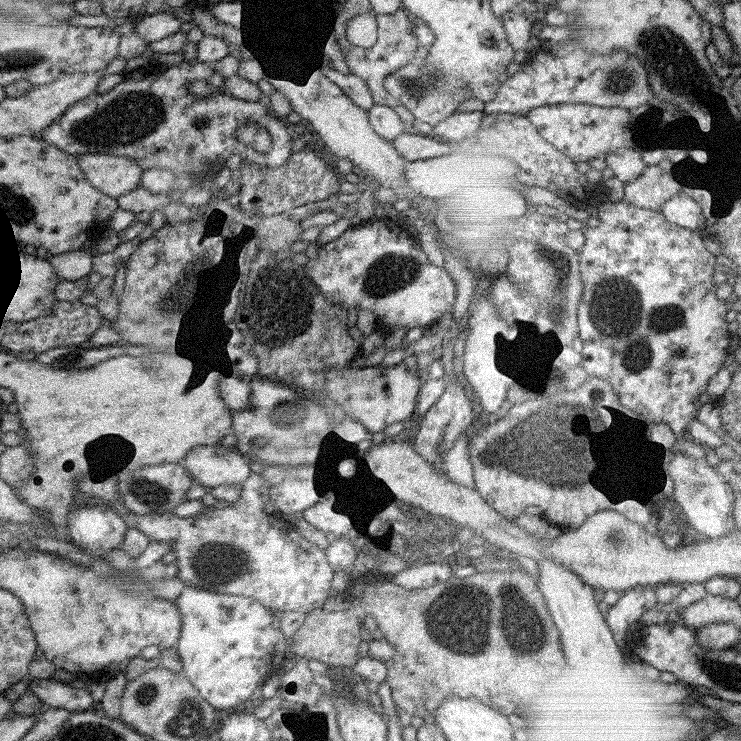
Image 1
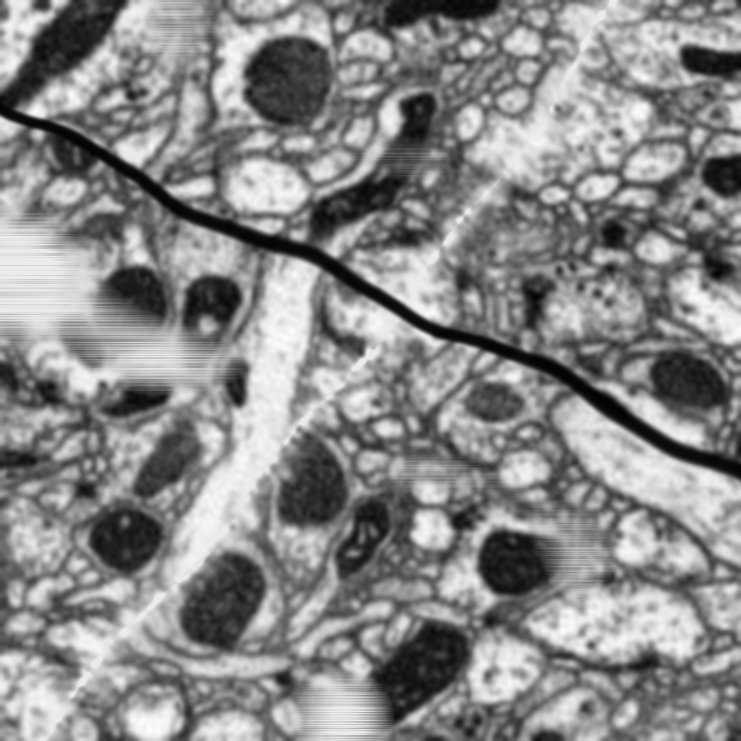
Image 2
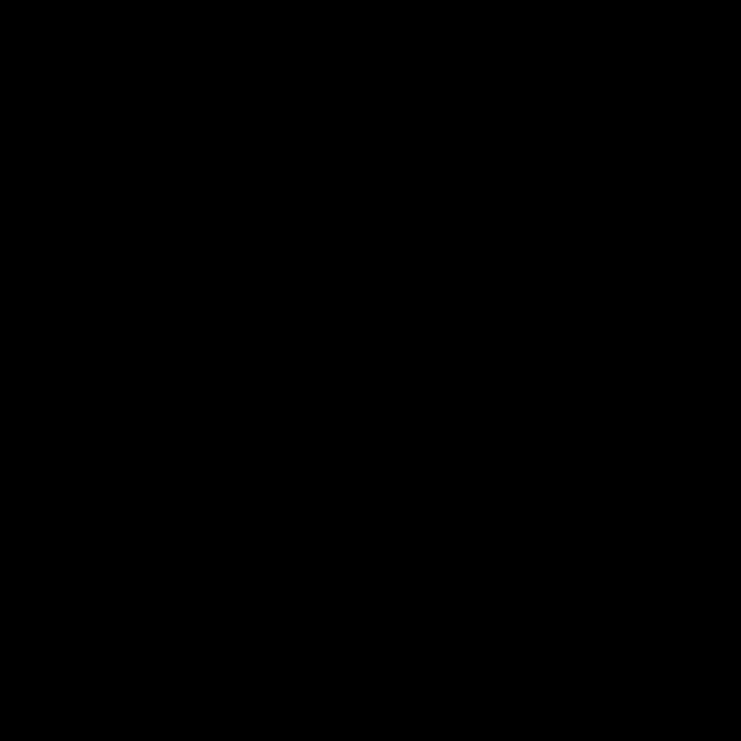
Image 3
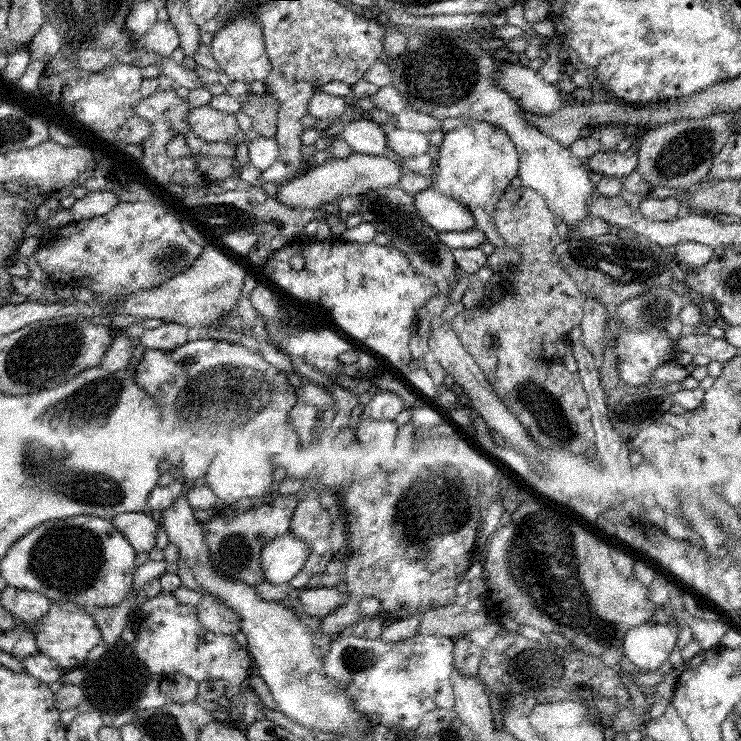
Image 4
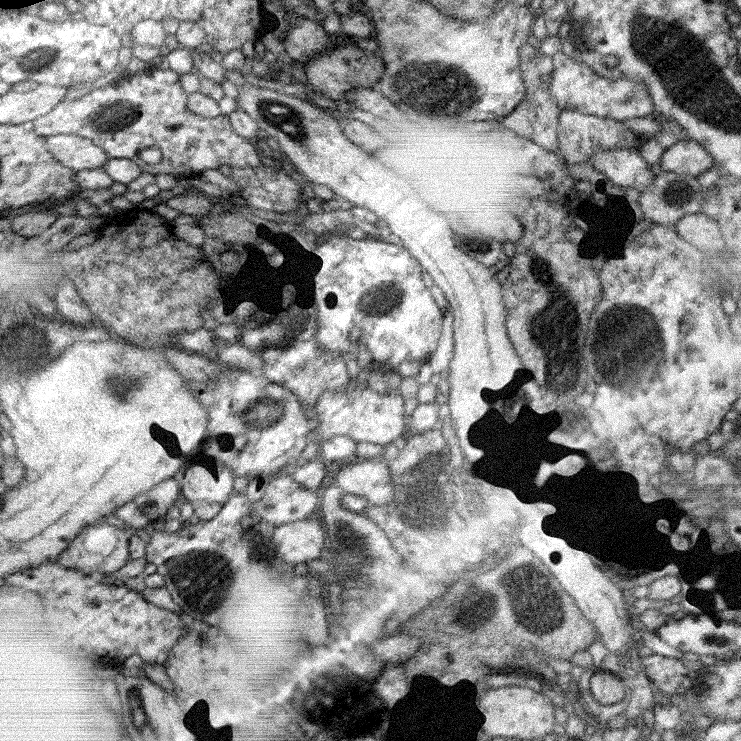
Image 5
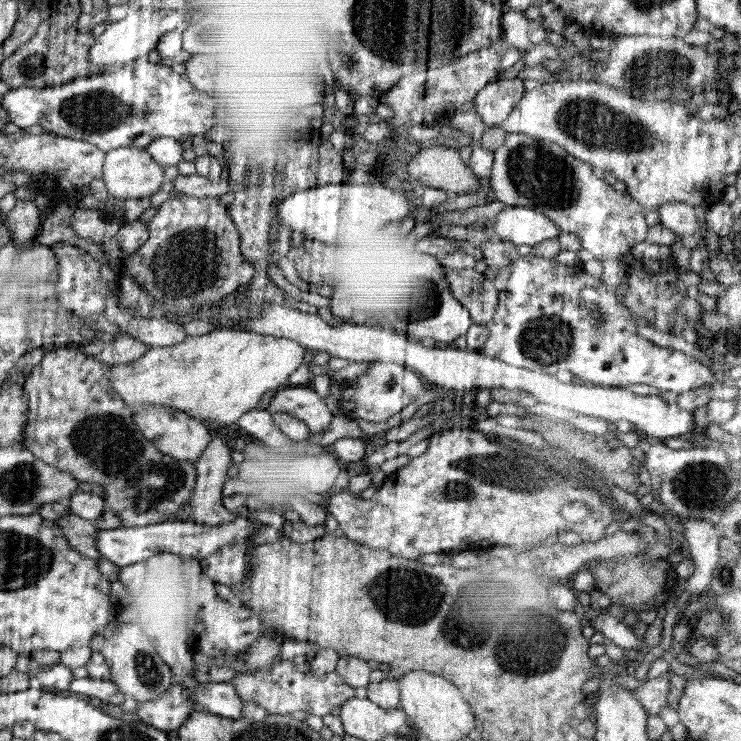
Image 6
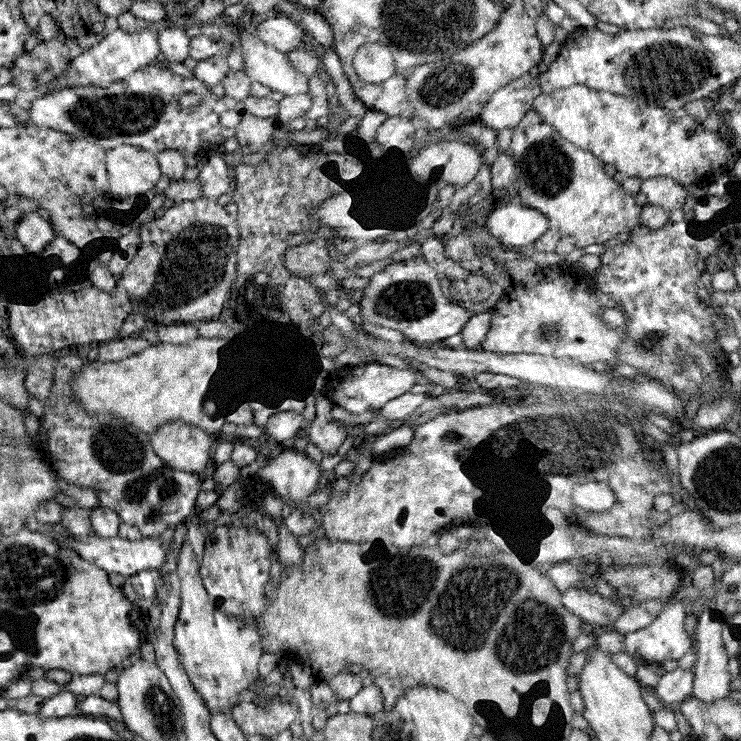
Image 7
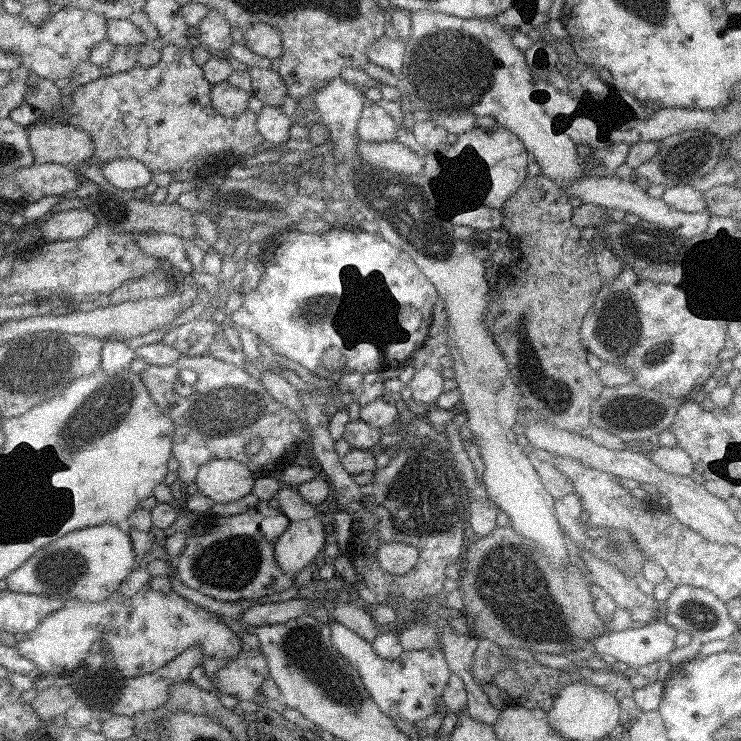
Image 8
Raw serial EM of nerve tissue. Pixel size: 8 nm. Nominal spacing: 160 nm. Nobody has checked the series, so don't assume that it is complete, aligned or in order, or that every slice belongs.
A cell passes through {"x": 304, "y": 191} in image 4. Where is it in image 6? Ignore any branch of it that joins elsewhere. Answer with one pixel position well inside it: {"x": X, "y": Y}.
{"x": 438, "y": 166}

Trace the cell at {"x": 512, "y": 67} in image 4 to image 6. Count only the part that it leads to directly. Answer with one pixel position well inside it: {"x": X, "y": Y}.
{"x": 681, "y": 218}

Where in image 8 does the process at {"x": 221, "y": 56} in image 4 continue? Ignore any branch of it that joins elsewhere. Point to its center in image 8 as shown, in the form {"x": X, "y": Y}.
{"x": 261, "y": 39}

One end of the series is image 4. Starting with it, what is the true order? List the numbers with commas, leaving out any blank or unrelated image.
4, 8, 2, 5, 1, 7, 6

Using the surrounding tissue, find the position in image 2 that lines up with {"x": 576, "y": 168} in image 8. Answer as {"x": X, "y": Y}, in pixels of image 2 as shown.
{"x": 160, "y": 178}

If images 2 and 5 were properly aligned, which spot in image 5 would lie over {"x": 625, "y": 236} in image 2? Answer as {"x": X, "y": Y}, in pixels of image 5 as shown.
{"x": 75, "y": 208}

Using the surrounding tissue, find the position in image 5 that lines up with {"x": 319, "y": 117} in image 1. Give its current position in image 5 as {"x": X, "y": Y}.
{"x": 287, "y": 136}

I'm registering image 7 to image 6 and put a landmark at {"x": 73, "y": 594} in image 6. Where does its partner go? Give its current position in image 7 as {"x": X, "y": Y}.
{"x": 86, "y": 611}

